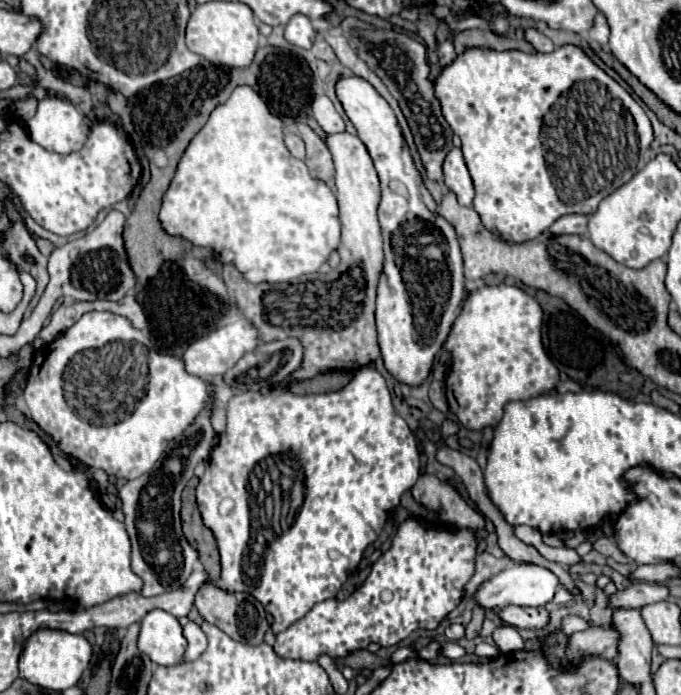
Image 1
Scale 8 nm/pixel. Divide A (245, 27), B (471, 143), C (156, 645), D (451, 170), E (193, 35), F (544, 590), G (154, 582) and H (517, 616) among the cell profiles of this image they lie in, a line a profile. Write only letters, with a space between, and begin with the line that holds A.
A E
B
C
D
F
G
H

